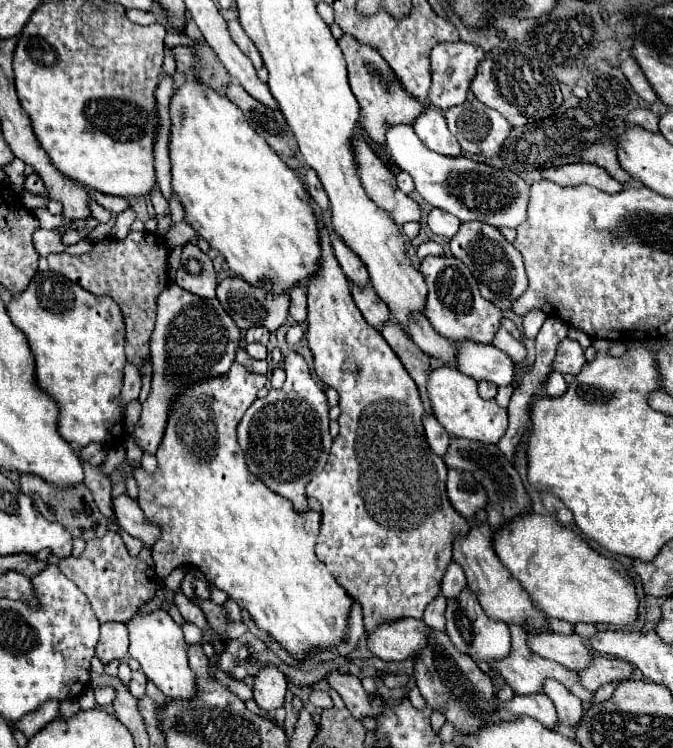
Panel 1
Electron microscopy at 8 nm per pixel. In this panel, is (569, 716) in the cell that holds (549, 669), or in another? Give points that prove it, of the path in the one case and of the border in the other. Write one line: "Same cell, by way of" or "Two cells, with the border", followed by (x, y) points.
Two cells, with the border (543, 693), (545, 681), (553, 679), (553, 681), (560, 682), (561, 685), (565, 686), (565, 689), (570, 690), (572, 694), (580, 698), (586, 708)

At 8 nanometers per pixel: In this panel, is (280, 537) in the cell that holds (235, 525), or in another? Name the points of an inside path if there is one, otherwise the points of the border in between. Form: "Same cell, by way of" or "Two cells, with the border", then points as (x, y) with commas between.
Same cell, by way of (257, 530)

